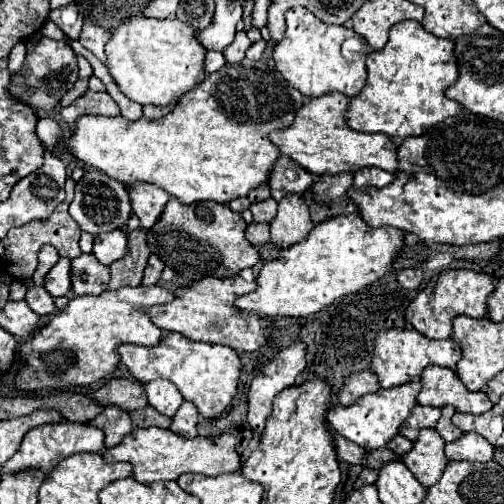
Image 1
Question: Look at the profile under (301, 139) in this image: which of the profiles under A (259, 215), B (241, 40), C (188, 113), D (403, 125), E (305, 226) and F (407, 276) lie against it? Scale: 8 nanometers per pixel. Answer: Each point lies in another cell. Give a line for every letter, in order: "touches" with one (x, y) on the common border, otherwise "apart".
A: apart
B: apart
C: touches (284, 128)
D: touches (359, 130)
E: apart
F: apart

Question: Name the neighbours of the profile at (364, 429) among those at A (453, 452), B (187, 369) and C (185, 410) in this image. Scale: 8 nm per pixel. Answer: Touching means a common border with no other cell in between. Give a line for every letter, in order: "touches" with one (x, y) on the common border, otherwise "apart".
A: apart
B: apart
C: apart

